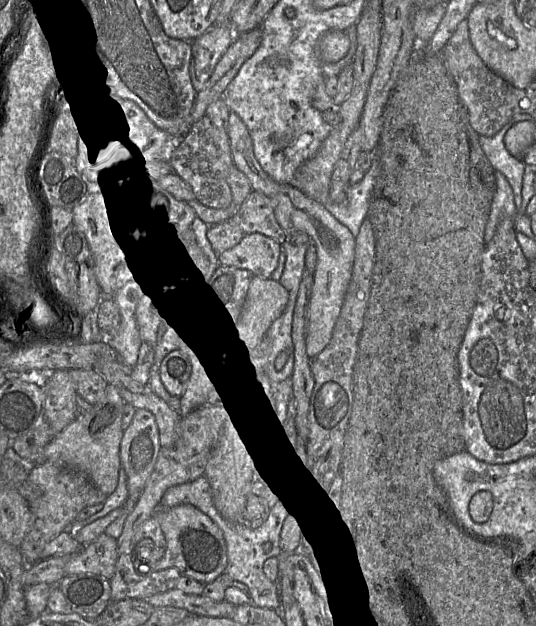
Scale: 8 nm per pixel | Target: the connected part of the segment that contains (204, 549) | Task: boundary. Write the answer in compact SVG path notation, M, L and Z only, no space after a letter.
M186 503L157 511L157 519L164 533L166 548L162 558L153 566L133 560L135 570L140 574L166 568L176 568L181 576L195 579L202 584L213 582L225 572L227 566L227 550L220 528L209 516L192 504Z

